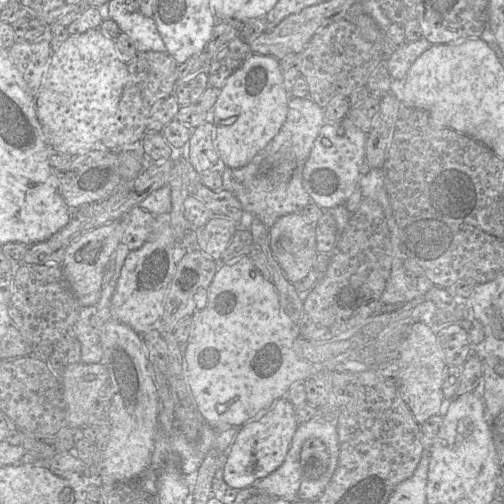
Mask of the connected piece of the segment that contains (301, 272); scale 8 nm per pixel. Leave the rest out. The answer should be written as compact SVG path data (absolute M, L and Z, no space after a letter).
M291 213L276 220L273 226L269 228L269 237L273 255L287 279L293 284L303 280L313 269L318 253L315 226L308 223L301 213Z

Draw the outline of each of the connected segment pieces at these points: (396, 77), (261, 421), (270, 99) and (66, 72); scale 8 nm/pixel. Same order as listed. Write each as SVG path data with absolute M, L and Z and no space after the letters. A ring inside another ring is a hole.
M425 37L417 41L407 41L401 48L390 52L384 64L394 81L403 81L411 65L432 44Z
M286 398L278 399L265 413L259 413L238 431L231 443L223 465L224 481L241 490L278 469L285 460L293 435L299 425L296 407Z
M253 53L226 80L215 105L213 145L226 167L247 165L279 133L288 115L288 92L280 61Z
M99 28L79 35L70 35L62 46L52 53L36 94L38 118L48 146L71 156L102 148L101 140L112 123L126 81L127 64L119 56L113 39L103 35Z

